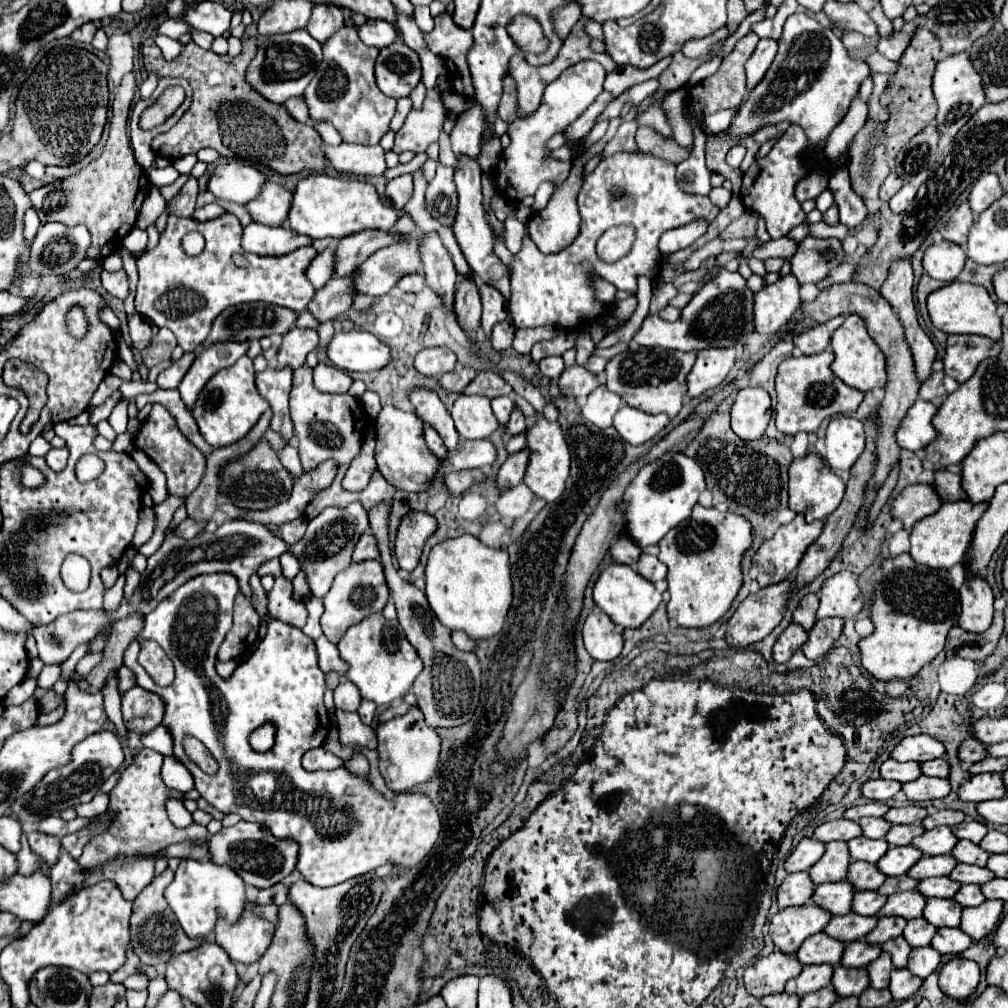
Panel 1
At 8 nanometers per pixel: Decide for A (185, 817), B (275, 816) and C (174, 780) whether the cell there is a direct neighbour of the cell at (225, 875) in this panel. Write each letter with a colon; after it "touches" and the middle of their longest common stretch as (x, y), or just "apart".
A: apart
B: apart
C: apart

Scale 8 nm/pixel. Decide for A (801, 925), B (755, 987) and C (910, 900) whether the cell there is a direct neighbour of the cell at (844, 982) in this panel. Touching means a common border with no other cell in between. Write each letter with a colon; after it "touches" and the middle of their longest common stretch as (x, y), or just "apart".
A: apart
B: apart
C: apart

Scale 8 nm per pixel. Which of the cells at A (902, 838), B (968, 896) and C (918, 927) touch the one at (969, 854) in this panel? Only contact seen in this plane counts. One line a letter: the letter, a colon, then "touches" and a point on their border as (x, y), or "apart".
A: apart
B: apart
C: apart

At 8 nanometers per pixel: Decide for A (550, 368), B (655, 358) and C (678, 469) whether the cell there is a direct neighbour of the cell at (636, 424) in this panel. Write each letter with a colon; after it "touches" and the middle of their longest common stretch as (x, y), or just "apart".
A: apart
B: touches (647, 411)
C: apart

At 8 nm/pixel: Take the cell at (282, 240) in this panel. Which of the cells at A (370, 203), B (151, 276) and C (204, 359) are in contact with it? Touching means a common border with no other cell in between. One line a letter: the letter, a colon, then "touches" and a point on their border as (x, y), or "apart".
A: touches (298, 231)
B: touches (267, 255)
C: apart

